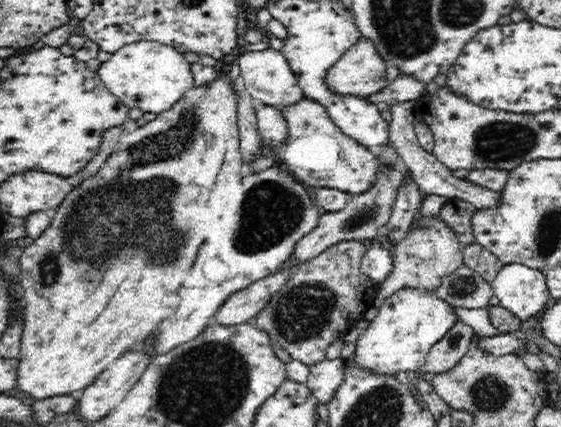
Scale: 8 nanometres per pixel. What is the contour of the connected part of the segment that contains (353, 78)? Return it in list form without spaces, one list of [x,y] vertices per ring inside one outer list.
[[[361,36],[355,46],[325,71],[323,75],[325,88],[337,96],[366,97],[368,94],[376,94],[390,84],[391,80],[386,78],[386,66],[387,63],[379,56],[373,42]]]

